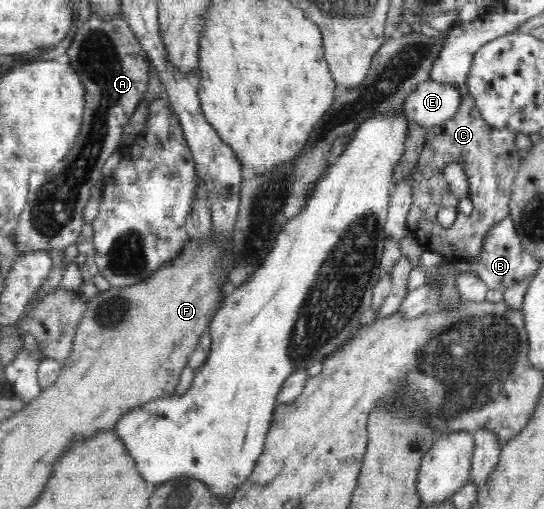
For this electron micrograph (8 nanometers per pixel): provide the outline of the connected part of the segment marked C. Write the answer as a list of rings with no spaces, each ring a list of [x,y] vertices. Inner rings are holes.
[[[470,95],[461,99],[457,112],[439,126],[428,130],[423,152],[418,160],[417,166],[411,170],[409,179],[415,178],[415,206],[409,214],[408,231],[417,239],[417,243],[424,251],[440,254],[449,264],[455,260],[475,258],[482,254],[484,241],[487,234],[501,220],[509,216],[509,201],[512,191],[512,182],[521,164],[520,149],[515,145],[517,133],[507,129],[499,129],[489,126],[481,118],[476,100]],[[449,164],[462,164],[468,182],[467,197],[473,202],[473,212],[467,216],[459,212],[457,198],[450,192],[447,181],[443,176],[443,170]],[[449,194],[448,198],[440,195]],[[419,202],[423,204],[431,202],[443,202],[443,206],[455,206],[457,219],[449,228],[443,228],[437,221],[437,214],[442,208],[433,208],[433,214],[429,214],[429,208],[419,210]],[[419,214],[427,214],[425,218],[433,218],[433,222],[421,222],[415,220]]]

